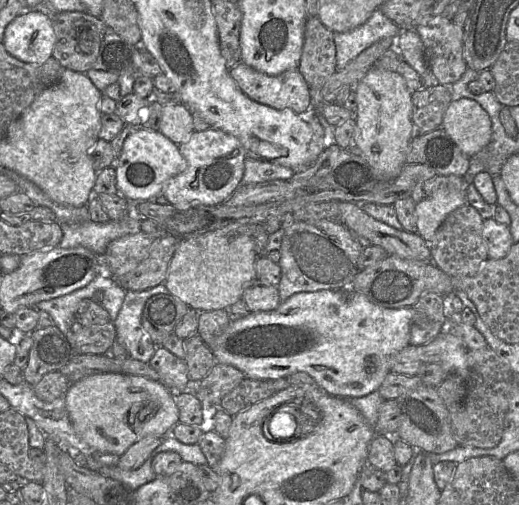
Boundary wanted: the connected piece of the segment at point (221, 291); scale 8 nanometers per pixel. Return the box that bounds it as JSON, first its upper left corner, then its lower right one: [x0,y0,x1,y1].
[164,223,257,312]

